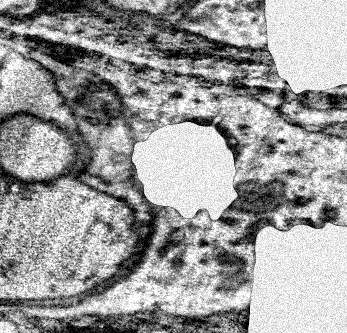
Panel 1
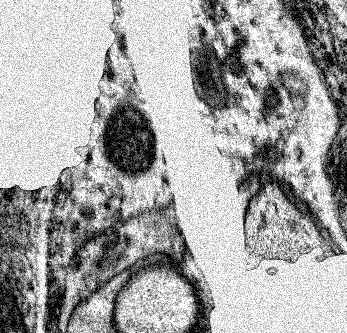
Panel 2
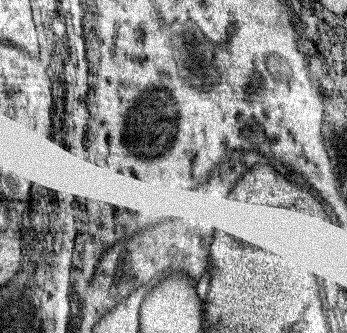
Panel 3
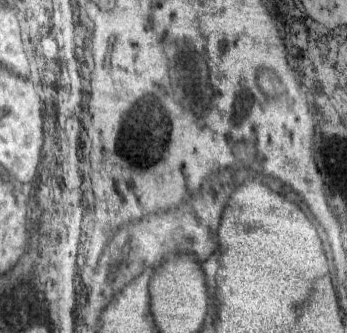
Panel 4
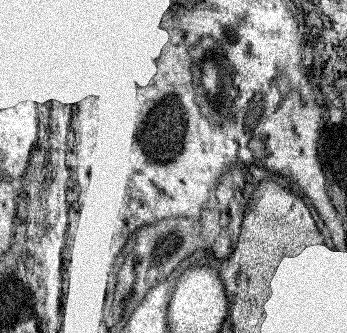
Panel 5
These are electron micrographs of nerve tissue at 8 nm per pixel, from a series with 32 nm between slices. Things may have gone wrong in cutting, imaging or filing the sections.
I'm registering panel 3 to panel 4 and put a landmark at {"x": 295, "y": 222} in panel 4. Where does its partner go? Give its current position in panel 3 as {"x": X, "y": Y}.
{"x": 303, "y": 202}

